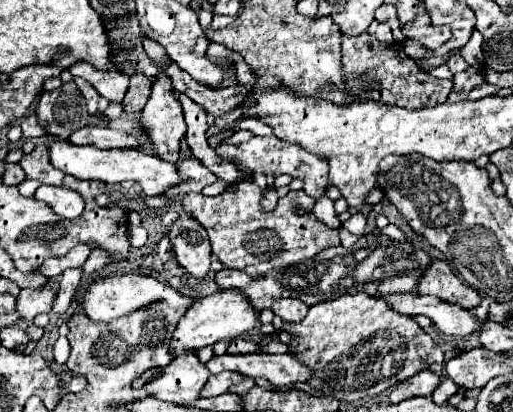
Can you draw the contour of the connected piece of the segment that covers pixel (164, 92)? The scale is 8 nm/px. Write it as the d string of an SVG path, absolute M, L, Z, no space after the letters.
M159 68L159 78L153 82L153 90L147 106L143 108L141 124L145 126L153 150L171 164L177 164L181 152L181 138L185 136L185 118L181 102L175 94L171 78Z

